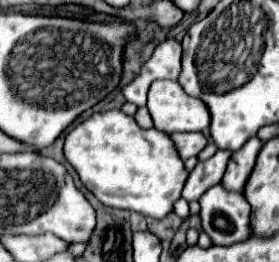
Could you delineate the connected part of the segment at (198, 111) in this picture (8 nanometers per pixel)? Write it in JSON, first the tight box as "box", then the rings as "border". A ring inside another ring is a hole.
{"box":[147,81,211,133],"border":[[[177,81],[151,83],[147,109],[155,129],[165,133],[205,131],[211,121],[207,105],[197,97],[189,97]]]}

